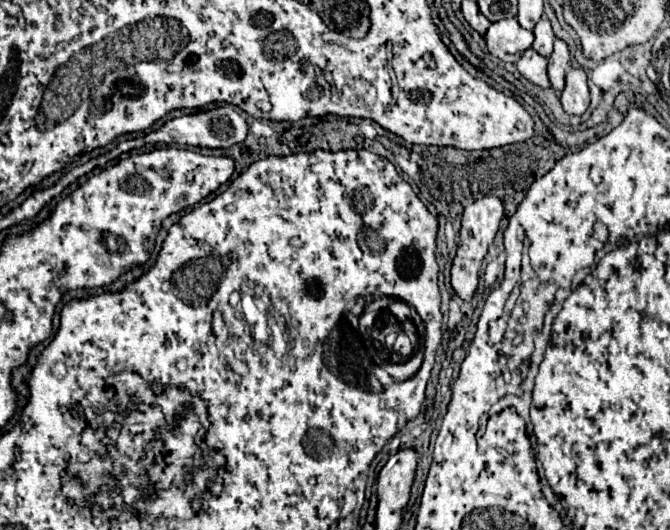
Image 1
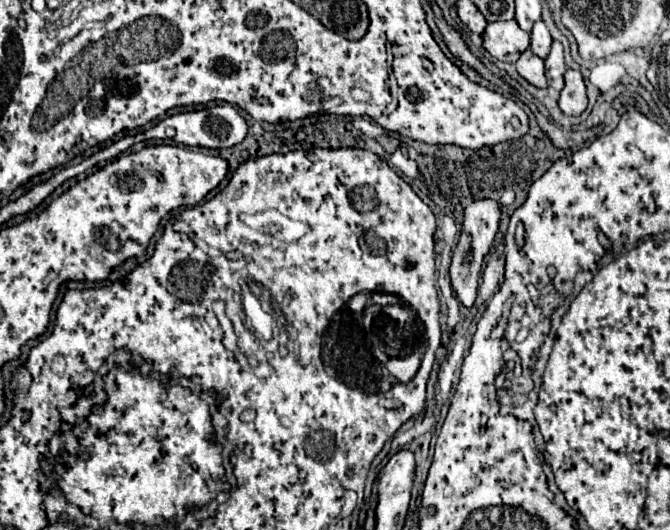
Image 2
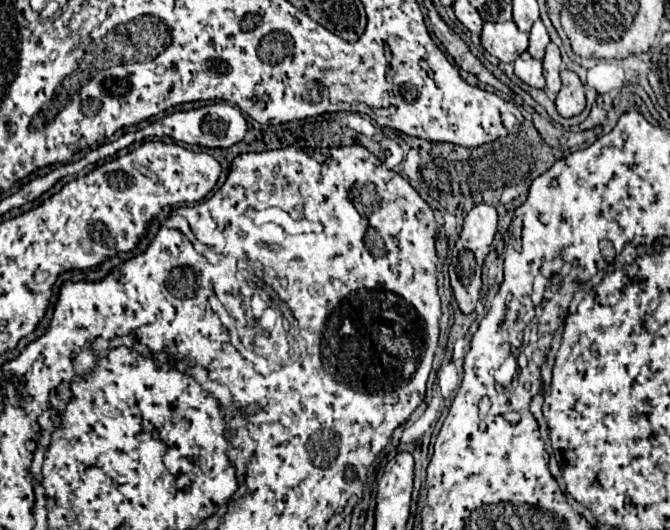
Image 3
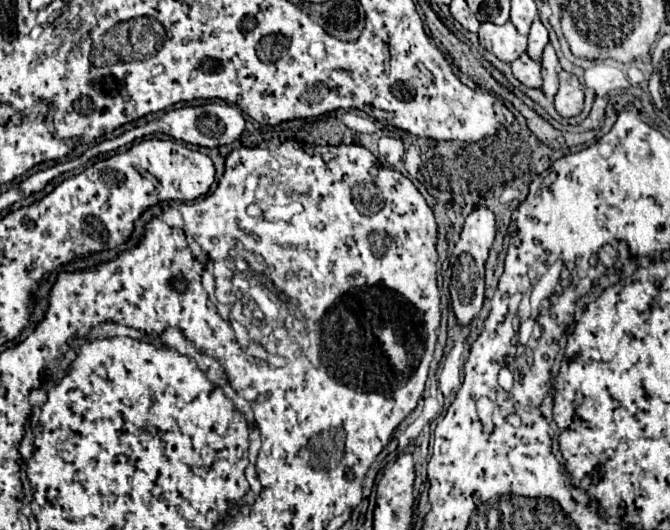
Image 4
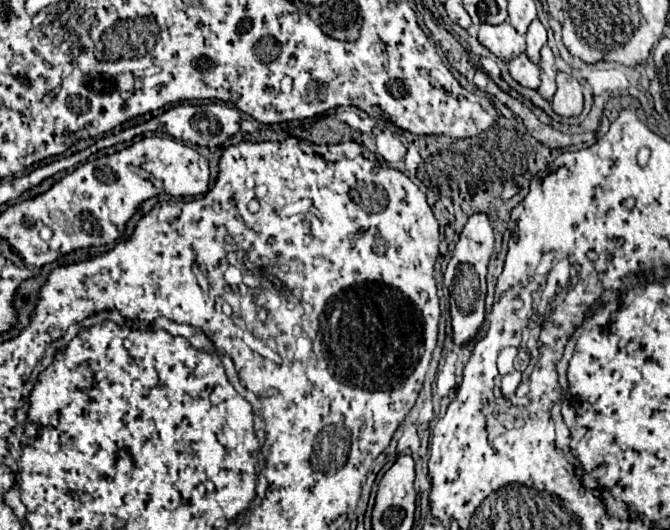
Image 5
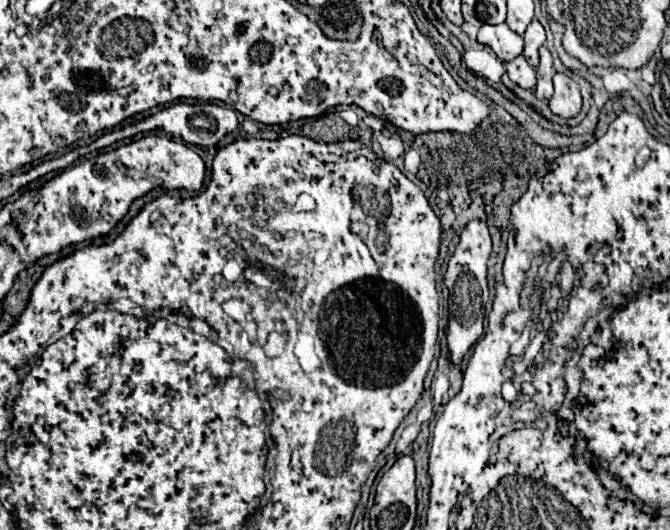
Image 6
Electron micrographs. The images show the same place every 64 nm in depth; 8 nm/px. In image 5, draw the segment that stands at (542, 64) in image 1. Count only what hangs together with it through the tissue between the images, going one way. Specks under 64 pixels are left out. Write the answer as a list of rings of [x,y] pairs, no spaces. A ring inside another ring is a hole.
[[[520,54],[518,58],[510,60],[508,64],[510,76],[524,88],[538,88],[540,86],[540,68],[528,60],[526,54]]]

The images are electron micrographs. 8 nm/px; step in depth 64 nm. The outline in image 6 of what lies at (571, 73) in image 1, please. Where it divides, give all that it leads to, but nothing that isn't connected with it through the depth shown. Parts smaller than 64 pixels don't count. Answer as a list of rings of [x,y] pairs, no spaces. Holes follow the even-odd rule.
[[[556,74],[554,76],[554,94],[548,106],[552,114],[556,116],[562,116],[562,118],[576,116],[582,108],[582,96],[580,96],[578,84],[566,74]]]

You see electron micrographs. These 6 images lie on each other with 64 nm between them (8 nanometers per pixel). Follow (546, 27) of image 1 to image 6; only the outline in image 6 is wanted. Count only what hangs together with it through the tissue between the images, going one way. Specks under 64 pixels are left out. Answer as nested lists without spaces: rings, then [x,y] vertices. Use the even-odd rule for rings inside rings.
[[[532,20],[524,32],[524,58],[530,66],[538,64],[538,48],[546,42],[546,32],[538,20]]]

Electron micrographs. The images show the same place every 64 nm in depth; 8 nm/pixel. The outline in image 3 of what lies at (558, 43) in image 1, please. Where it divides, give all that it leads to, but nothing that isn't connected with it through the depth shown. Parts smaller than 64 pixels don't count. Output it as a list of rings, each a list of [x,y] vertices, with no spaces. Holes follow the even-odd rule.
[[[548,44],[548,48],[546,48],[546,56],[544,56],[544,60],[542,60],[542,64],[544,64],[544,78],[546,78],[546,92],[550,94],[548,98],[550,100],[556,100],[556,96],[554,94],[558,94],[560,92],[560,70],[562,70],[562,60],[560,60],[560,50],[558,50],[558,46],[556,44]]]

